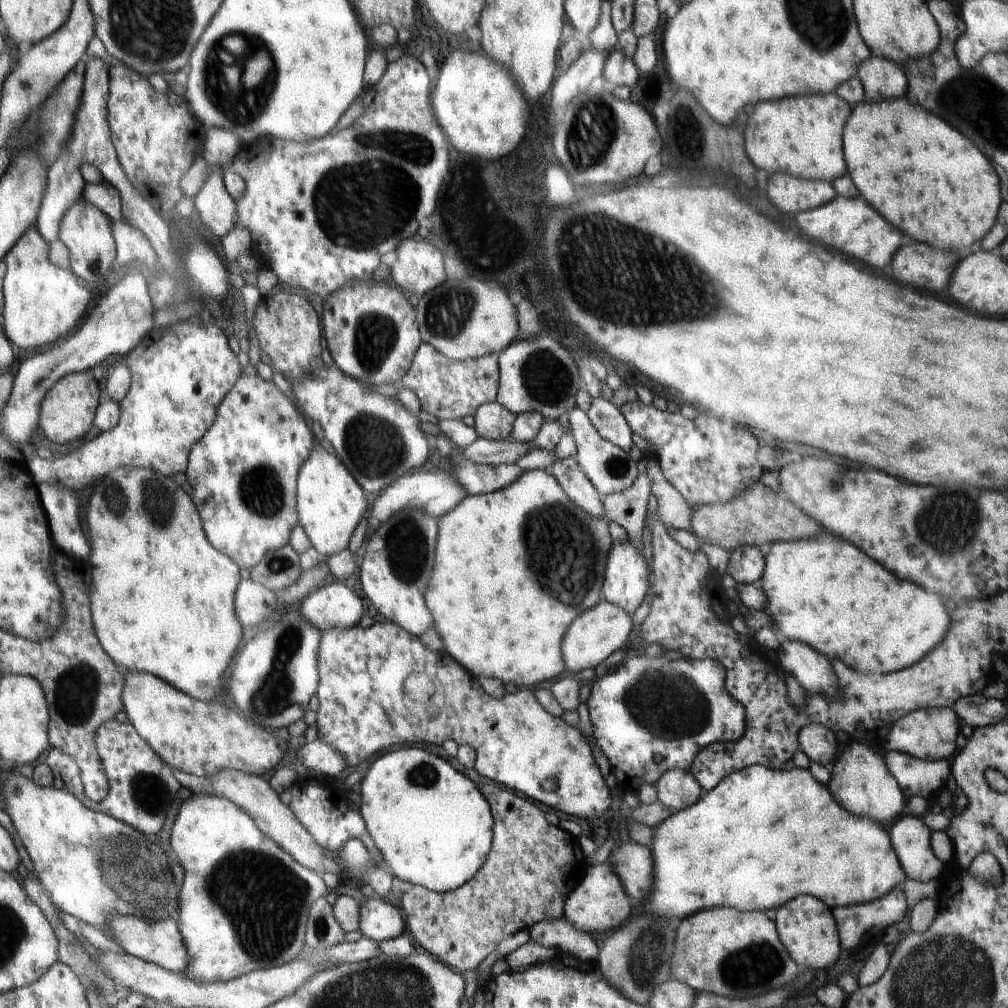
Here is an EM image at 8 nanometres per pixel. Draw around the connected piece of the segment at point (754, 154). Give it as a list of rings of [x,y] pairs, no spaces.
[[[814,93],[758,104],[744,132],[745,150],[756,168],[772,174],[781,172],[804,179],[827,180],[848,174],[843,152],[843,130],[852,106],[835,93]]]

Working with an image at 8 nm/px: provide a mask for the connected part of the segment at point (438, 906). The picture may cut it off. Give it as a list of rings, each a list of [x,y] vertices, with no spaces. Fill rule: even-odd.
[[[492,782],[480,784],[479,788],[484,788],[484,796],[486,800],[492,800],[492,812],[496,812],[496,844],[491,844],[492,852],[488,854],[488,864],[483,864],[484,872],[456,891],[437,893],[413,885],[402,896],[402,908],[408,917],[408,935],[414,944],[461,973],[478,969],[498,943],[515,932],[528,930],[542,921],[562,918],[567,896],[580,884],[589,869],[588,860],[578,844],[579,838],[570,836],[559,825],[548,824],[542,810],[530,799],[524,800],[510,790],[501,790]]]

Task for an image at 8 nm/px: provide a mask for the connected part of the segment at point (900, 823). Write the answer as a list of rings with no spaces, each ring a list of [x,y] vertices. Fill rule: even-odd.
[[[905,813],[889,826],[889,831],[906,876],[920,882],[939,878],[944,863],[930,848],[930,830],[922,818]]]

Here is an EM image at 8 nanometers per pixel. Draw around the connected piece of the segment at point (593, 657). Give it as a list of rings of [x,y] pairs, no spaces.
[[[601,600],[595,607],[589,608],[576,618],[572,624],[572,632],[568,632],[568,640],[564,640],[564,658],[568,660],[568,670],[578,675],[584,668],[594,668],[602,660],[606,660],[612,652],[624,646],[630,634],[630,618],[628,613],[610,601]]]

